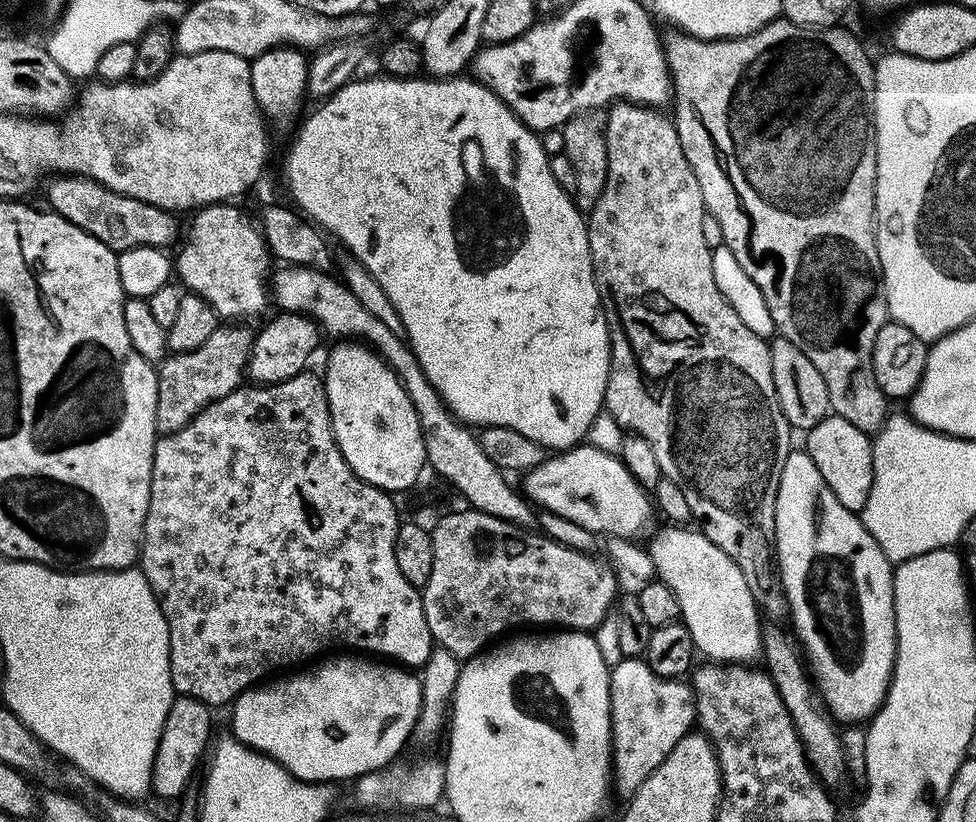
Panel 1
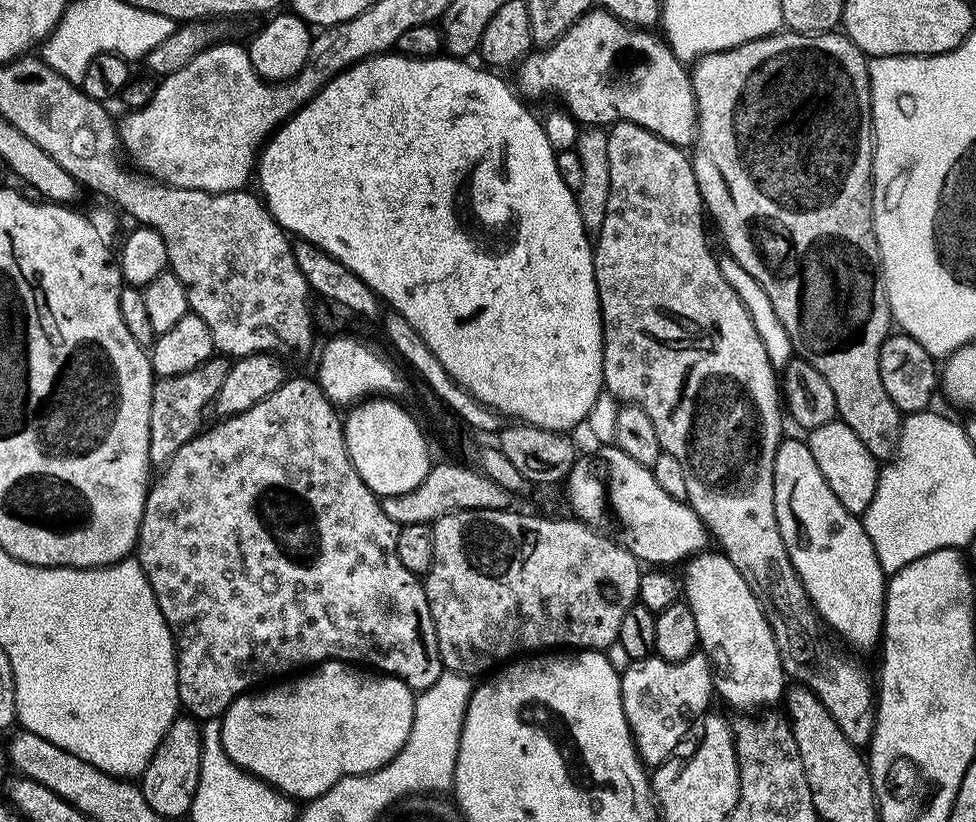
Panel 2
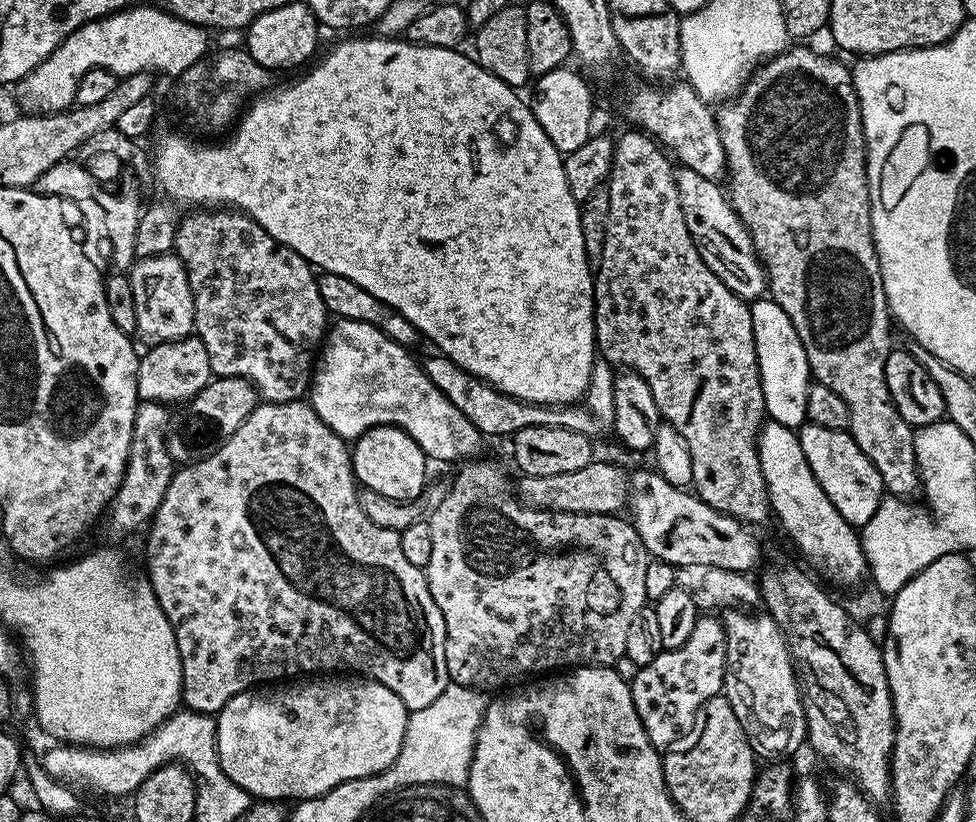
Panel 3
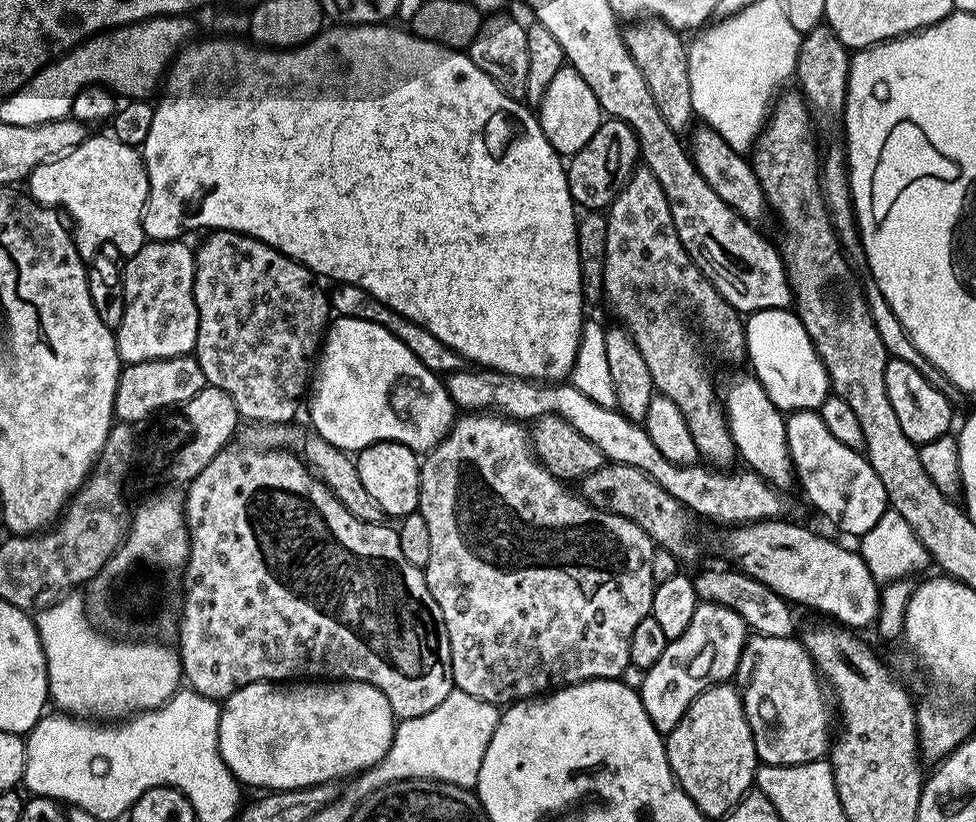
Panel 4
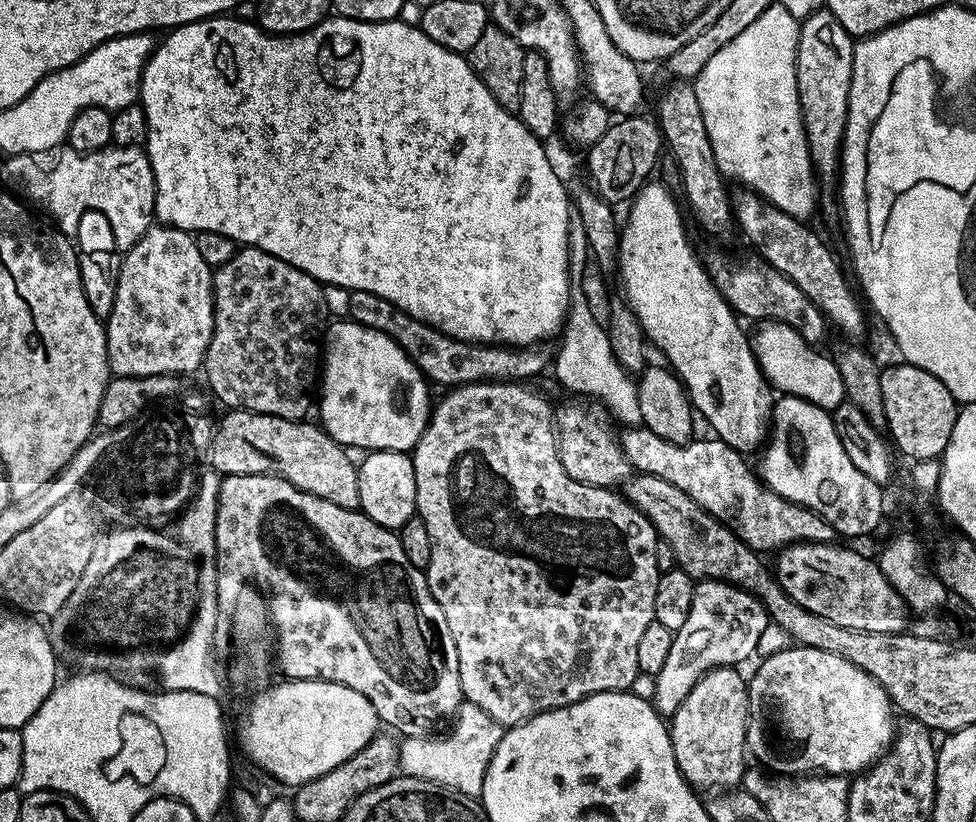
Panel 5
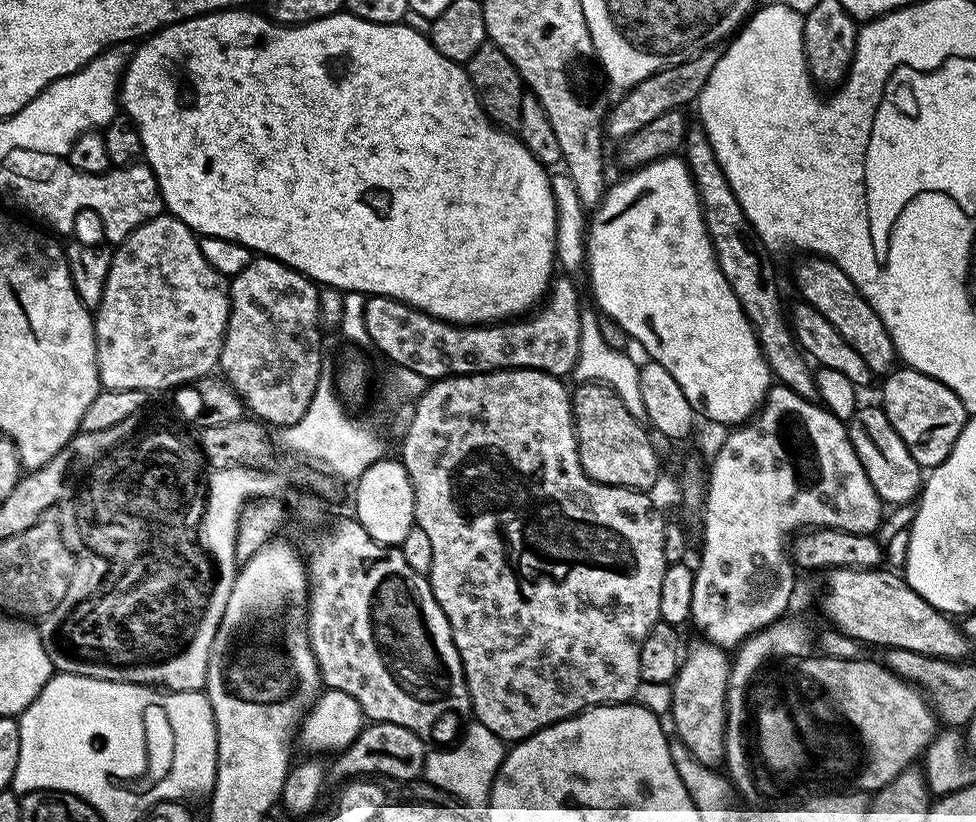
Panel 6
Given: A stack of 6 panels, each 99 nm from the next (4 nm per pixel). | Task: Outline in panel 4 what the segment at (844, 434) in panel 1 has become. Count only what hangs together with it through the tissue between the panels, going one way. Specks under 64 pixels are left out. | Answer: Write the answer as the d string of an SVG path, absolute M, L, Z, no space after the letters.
M819 411L793 412L786 420L786 438L788 439L788 453L792 459L792 471L798 481L798 488L804 491L804 496L825 516L833 520L848 536L859 538L864 536L882 518L884 512L889 511L890 505L886 486L882 486L878 474L870 466L867 456L863 451L846 446L826 430L826 422L822 422Z

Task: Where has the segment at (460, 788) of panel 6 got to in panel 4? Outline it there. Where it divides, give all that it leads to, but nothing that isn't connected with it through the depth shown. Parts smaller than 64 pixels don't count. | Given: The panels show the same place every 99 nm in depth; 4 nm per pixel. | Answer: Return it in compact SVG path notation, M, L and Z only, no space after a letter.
M453 687L450 694L446 694L446 698L442 698L442 702L438 702L438 706L434 706L434 710L430 710L426 714L422 714L418 718L410 718L409 720L401 720L396 725L396 733L392 736L392 745L390 750L386 750L386 754L380 760L379 764L374 768L369 768L355 777L356 785L353 786L352 792L356 798L369 796L372 791L378 788L384 788L388 784L394 784L398 780L440 780L444 784L457 784L459 788L475 789L478 782L478 770L482 770L482 758L486 758L486 746L490 746L490 738L494 734L494 730L500 721L501 709L497 705L486 702L482 698L474 698L474 694L466 694L461 688Z

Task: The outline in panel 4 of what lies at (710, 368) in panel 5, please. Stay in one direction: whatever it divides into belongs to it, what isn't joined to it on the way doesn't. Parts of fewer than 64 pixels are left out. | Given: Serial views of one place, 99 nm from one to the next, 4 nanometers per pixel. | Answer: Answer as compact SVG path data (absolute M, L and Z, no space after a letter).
M755 378L736 380L728 388L728 397L723 397L722 404L726 409L728 429L732 441L736 446L739 459L745 460L751 471L763 476L773 488L785 490L793 487L794 473L792 459L788 453L788 439L786 438L786 416L779 408L770 402L766 390Z

